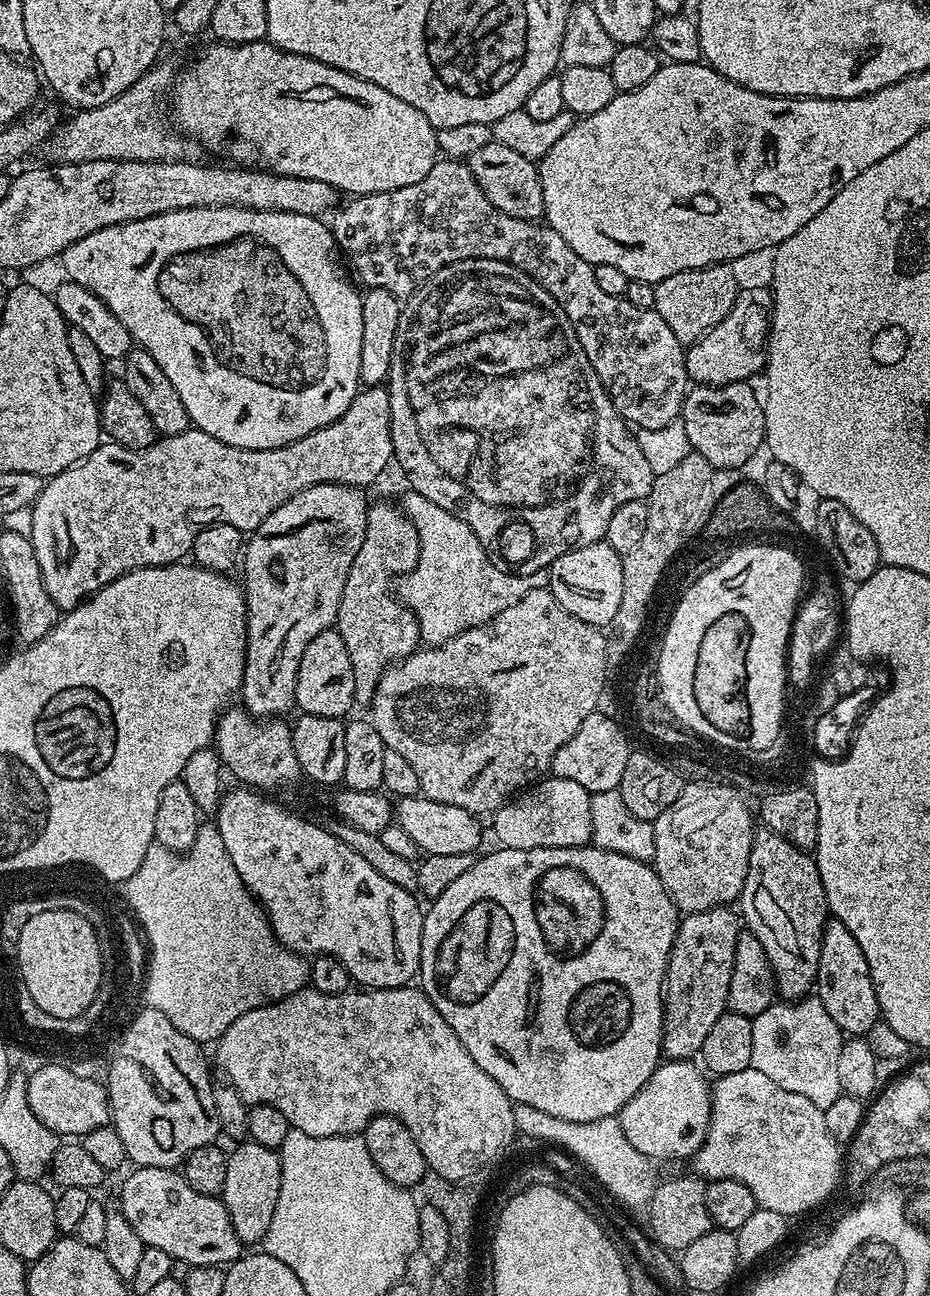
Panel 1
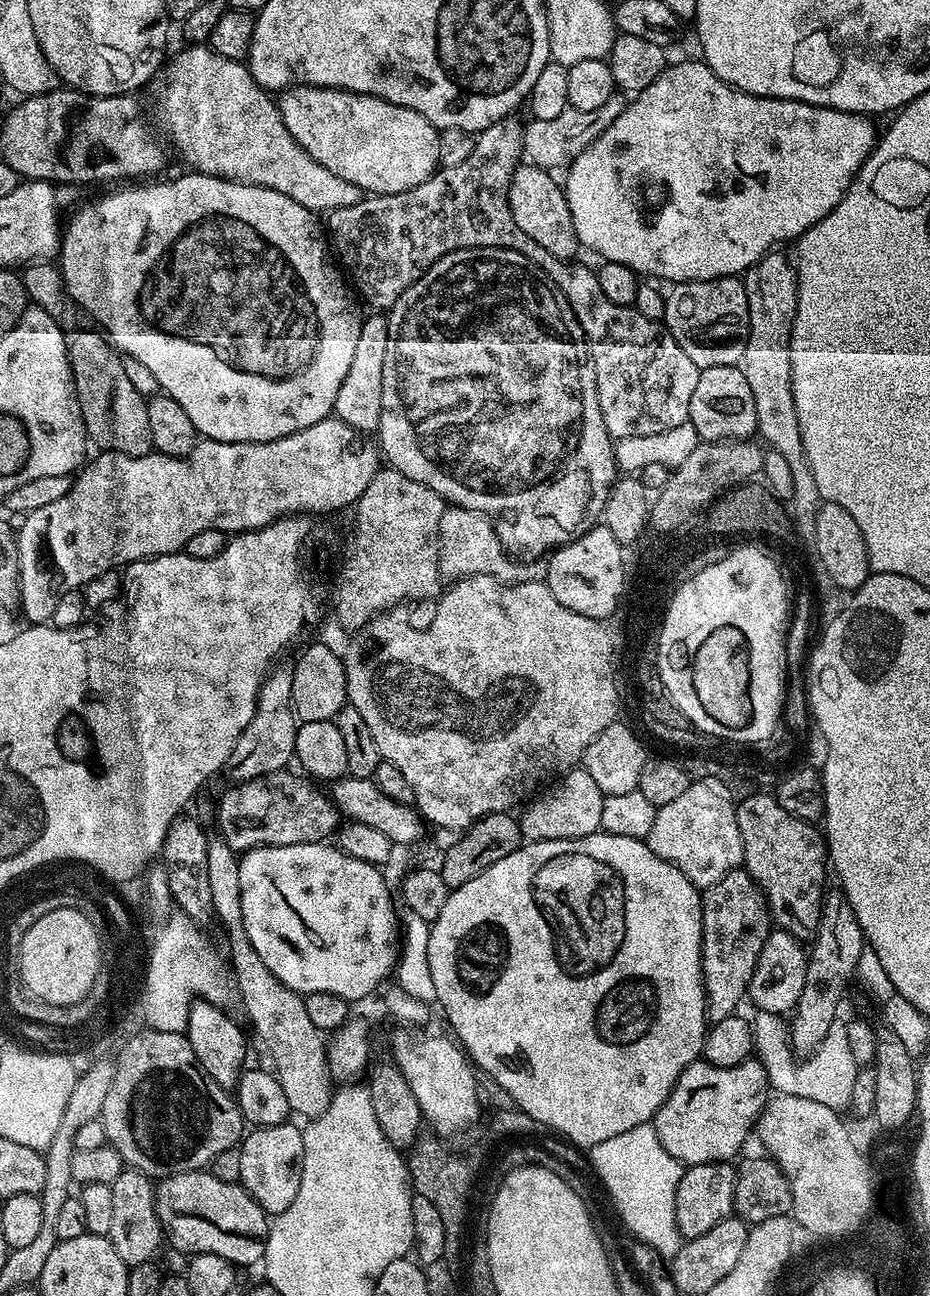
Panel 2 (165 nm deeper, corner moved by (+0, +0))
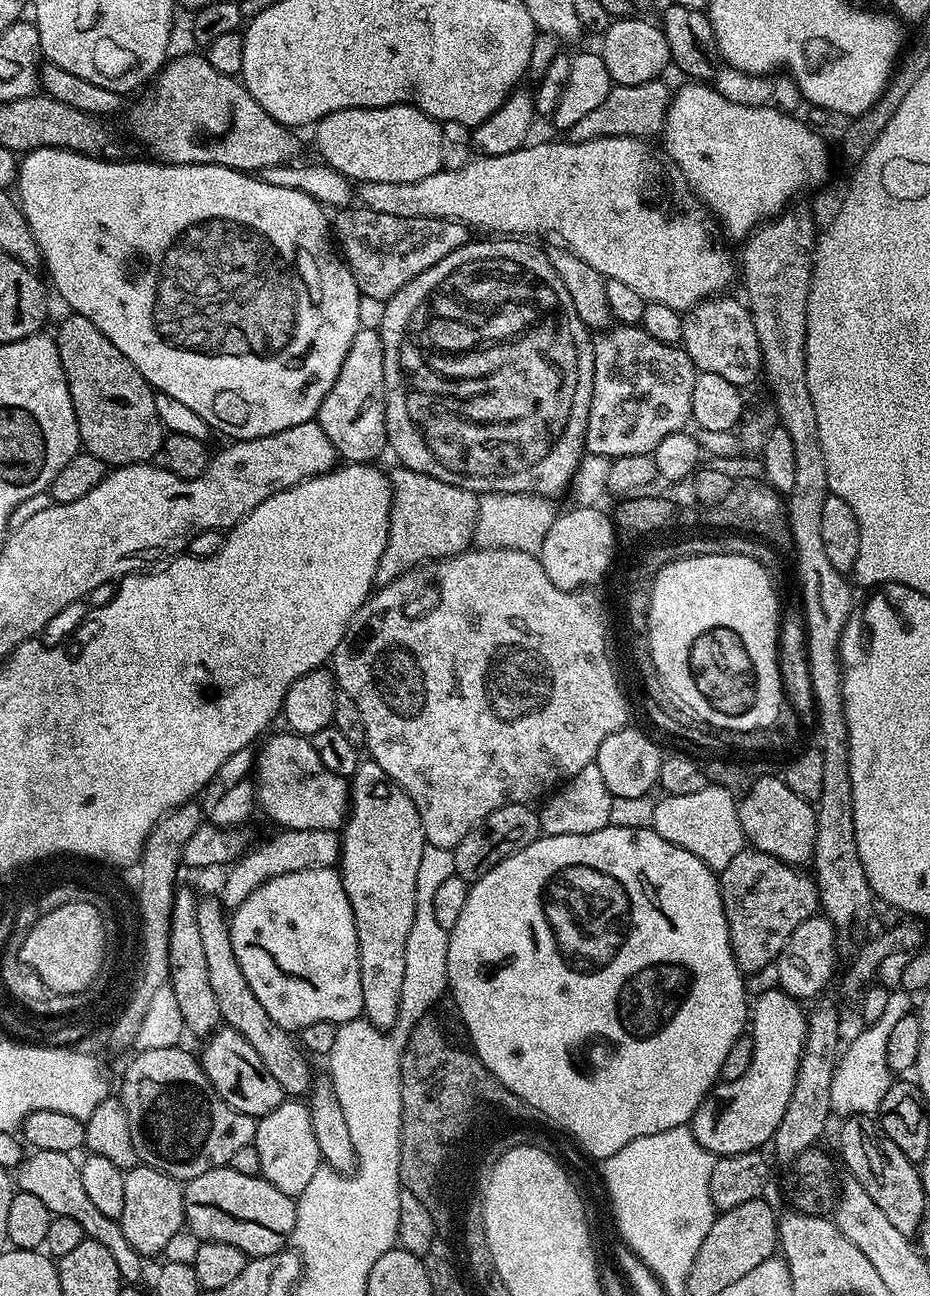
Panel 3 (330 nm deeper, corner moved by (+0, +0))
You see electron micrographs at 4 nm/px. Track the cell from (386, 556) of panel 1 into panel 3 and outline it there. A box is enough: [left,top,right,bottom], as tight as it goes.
[380,466,480,577]

